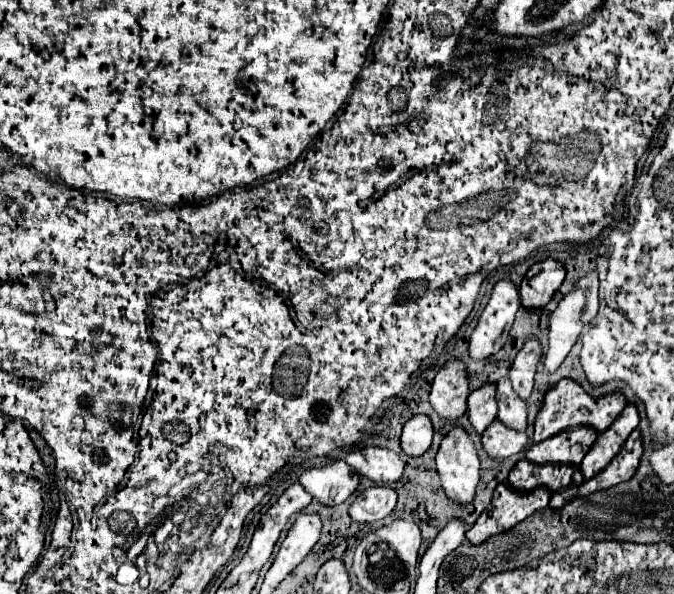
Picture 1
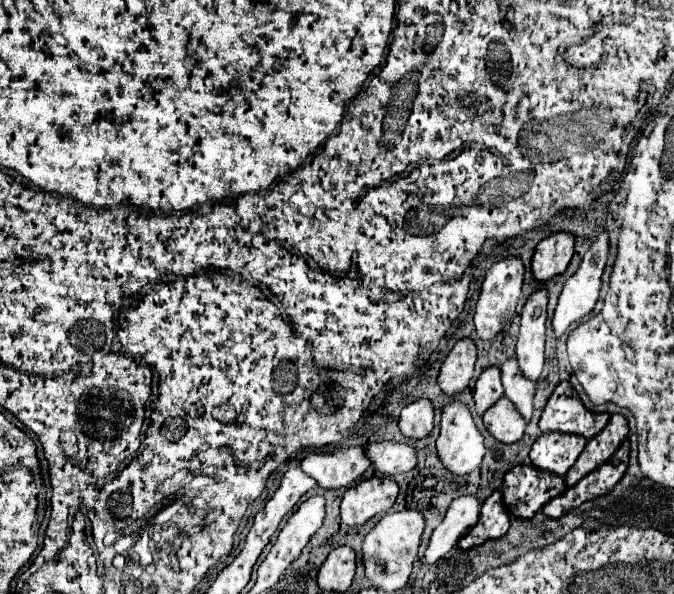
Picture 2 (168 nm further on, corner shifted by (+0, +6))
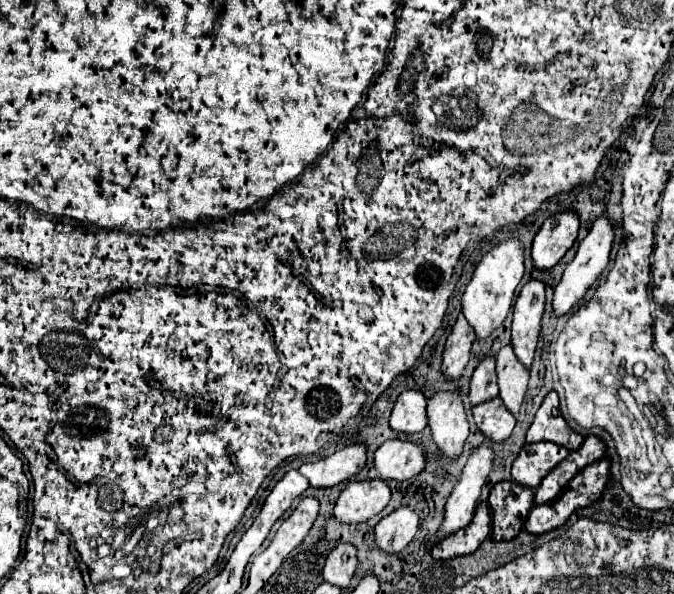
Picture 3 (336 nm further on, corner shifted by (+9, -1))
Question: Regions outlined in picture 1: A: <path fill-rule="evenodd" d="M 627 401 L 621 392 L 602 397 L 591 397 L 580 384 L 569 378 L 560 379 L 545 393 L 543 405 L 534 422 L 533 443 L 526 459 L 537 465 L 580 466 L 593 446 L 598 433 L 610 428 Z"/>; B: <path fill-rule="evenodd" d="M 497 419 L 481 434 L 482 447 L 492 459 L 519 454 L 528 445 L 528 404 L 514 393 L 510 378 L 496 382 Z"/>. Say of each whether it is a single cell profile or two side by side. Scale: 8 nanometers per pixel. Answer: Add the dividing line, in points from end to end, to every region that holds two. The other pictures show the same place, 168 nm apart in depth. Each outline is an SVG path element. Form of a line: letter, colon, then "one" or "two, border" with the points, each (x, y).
A: two, border (598, 432), (590, 427), (575, 426), (534, 443)
B: two, border (497, 420), (506, 427), (525, 432)

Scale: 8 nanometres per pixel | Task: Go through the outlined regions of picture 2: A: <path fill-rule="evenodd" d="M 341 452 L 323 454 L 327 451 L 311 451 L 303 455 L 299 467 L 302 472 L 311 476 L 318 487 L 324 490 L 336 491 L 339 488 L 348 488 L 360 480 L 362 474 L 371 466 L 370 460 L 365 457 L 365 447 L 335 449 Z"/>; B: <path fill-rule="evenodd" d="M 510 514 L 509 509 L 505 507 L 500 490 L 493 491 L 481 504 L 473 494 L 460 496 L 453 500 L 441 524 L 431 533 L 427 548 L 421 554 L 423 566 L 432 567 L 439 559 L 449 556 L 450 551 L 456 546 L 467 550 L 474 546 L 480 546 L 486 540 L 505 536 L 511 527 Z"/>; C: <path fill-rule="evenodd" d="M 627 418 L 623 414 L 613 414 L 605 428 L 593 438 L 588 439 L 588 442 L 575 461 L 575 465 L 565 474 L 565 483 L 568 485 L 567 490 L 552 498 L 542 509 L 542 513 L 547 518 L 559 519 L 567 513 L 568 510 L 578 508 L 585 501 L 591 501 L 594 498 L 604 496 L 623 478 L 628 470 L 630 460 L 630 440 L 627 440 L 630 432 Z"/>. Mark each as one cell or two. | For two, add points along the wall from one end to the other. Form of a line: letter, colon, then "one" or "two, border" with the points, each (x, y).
A: one
B: two, border (481, 504), (479, 506), (478, 520), (457, 542), (457, 545)
C: two, border (626, 439), (602, 464), (568, 487)

